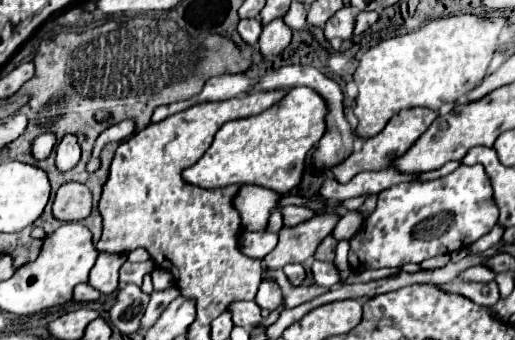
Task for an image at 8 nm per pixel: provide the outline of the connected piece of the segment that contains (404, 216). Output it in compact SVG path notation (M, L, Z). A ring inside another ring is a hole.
M482 164L458 166L452 174L438 180L396 184L380 192L378 206L364 220L360 238L350 240L348 262L354 270L398 268L408 262L420 264L422 260L436 254L466 248L490 232L496 222L498 206L492 200L490 178L486 176ZM418 228L426 230L416 232Z

